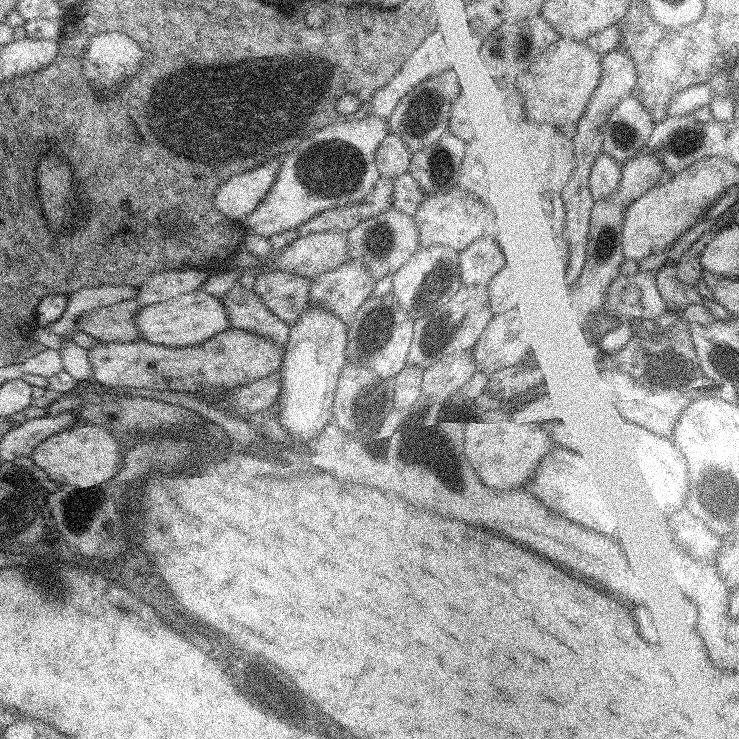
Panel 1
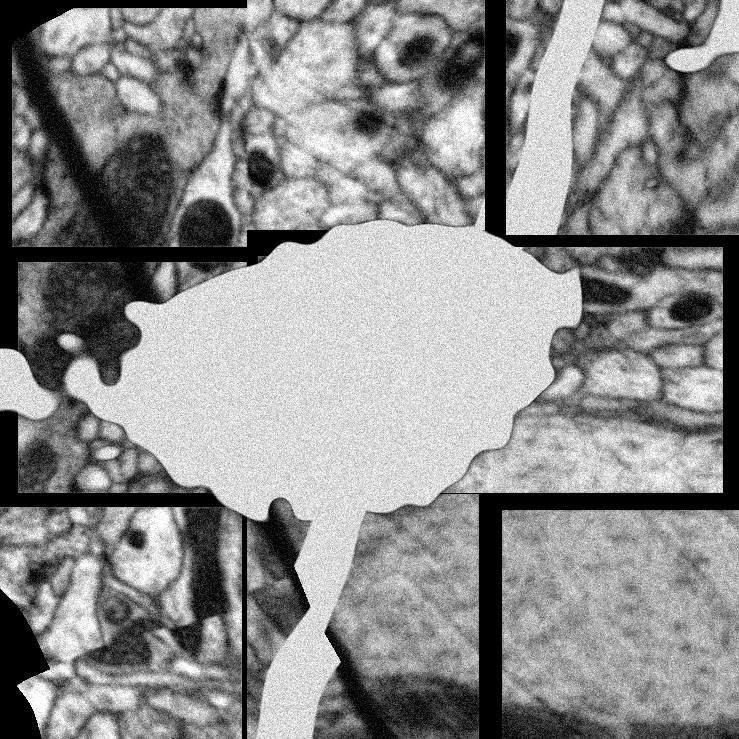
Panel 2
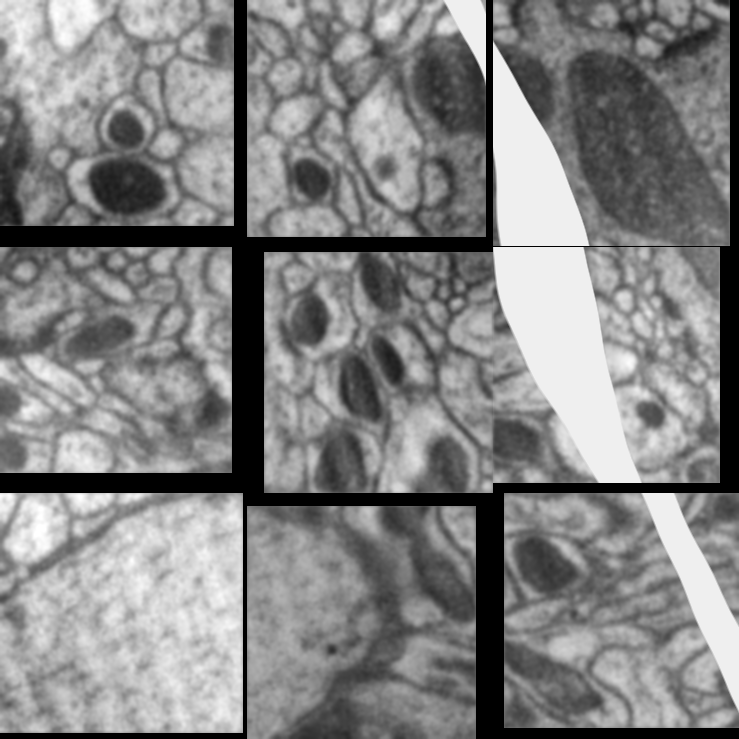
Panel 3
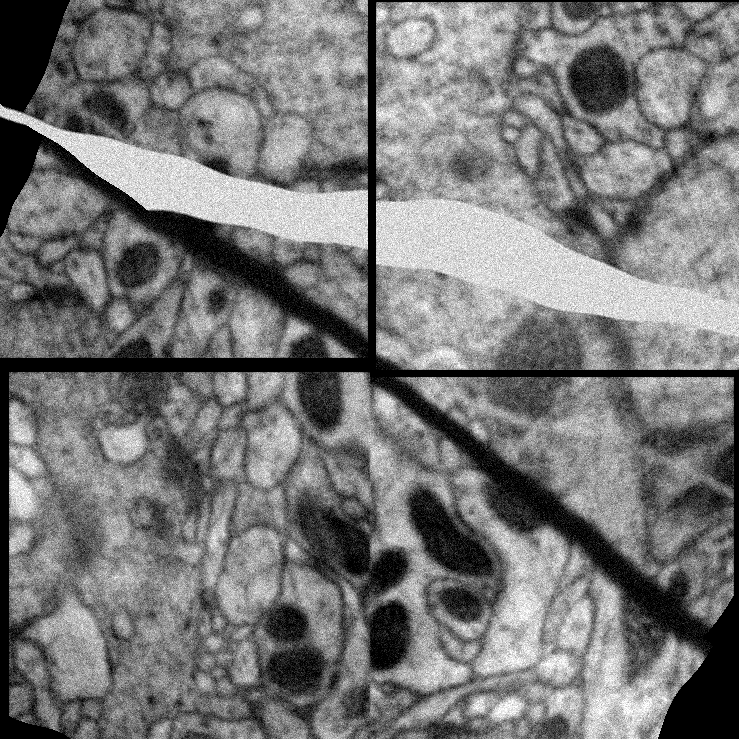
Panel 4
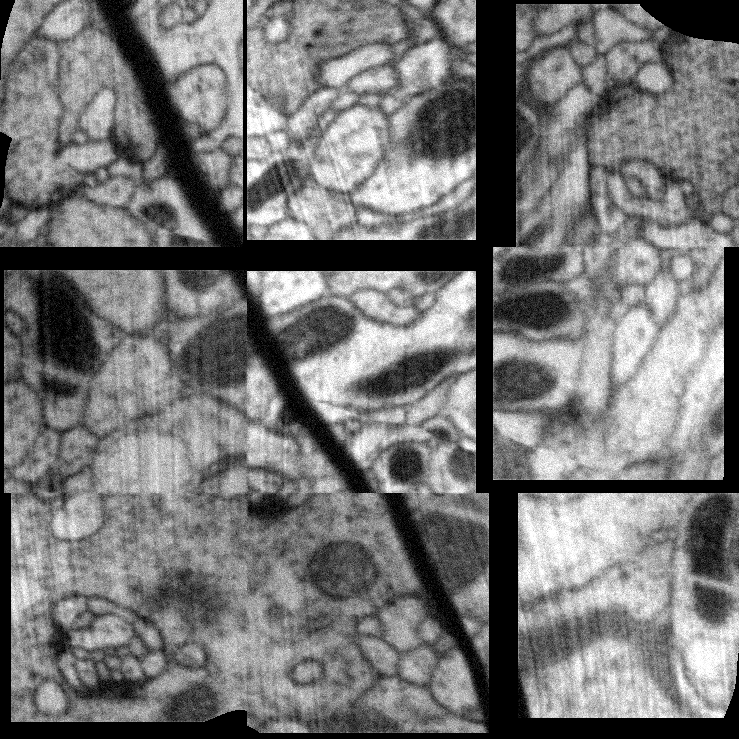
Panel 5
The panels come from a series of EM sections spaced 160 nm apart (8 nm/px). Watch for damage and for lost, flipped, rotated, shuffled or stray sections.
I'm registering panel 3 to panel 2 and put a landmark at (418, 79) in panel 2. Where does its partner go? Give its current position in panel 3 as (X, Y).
(138, 164)

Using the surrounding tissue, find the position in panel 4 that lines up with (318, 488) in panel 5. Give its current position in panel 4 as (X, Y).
(344, 291)

